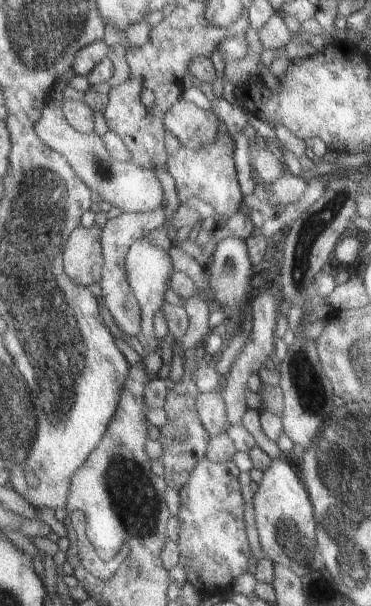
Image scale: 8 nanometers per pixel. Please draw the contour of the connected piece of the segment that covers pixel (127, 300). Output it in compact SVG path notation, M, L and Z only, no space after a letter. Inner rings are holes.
M165 203L158 209L147 211L146 213L134 212L123 213L114 219L109 219L102 228L102 246L104 250L104 270L100 278L100 286L103 294L103 302L115 320L119 330L130 336L137 336L141 330L141 305L137 302L135 294L129 282L127 282L127 272L125 272L125 256L129 248L139 240L145 238L152 230L159 229L167 220L167 210Z

